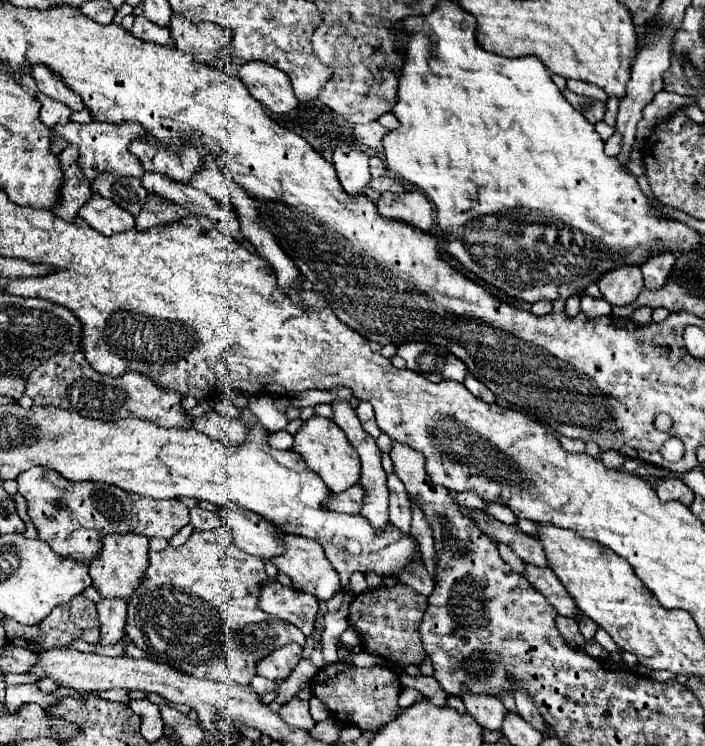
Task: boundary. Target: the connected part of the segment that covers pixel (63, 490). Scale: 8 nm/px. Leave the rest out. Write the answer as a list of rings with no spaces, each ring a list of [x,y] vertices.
[[[35,466],[31,470],[25,470],[23,474],[17,476],[17,482],[19,482],[19,494],[27,498],[27,504],[29,504],[27,514],[39,530],[39,538],[45,540],[59,556],[65,556],[65,558],[91,562],[99,552],[101,538],[109,532],[135,532],[149,538],[159,536],[159,538],[171,540],[185,524],[189,524],[189,508],[177,498],[155,500],[139,494],[129,494],[123,488],[111,486],[105,482],[71,482],[63,478],[59,472],[45,466]]]

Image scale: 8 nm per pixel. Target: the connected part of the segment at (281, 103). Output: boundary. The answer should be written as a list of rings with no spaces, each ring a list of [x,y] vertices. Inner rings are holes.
[[[247,62],[239,66],[239,78],[247,86],[249,94],[273,114],[285,114],[297,106],[291,80],[275,66],[265,62]]]

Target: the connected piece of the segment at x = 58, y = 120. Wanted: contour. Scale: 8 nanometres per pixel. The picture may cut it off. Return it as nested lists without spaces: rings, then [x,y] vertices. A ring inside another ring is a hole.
[[[35,94],[35,98],[41,102],[41,122],[47,128],[53,128],[55,124],[63,124],[69,122],[71,110],[67,106],[63,106],[61,102],[51,102],[51,98],[47,98],[45,94]]]

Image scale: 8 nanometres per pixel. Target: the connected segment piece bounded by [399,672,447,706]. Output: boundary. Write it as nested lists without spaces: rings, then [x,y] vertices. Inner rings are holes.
[[[399,672],[399,676],[401,676],[401,684],[403,686],[411,686],[411,688],[419,690],[435,706],[445,706],[447,692],[439,686],[439,682],[433,676],[409,676],[405,672]]]

